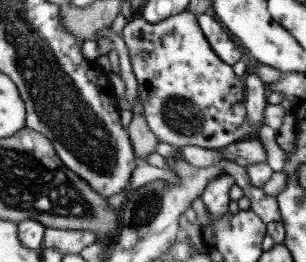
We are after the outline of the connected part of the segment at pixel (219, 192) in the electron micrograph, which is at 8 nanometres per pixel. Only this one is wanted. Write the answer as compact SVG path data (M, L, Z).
M220 174L214 180L210 180L206 184L206 188L202 190L200 202L206 206L210 220L218 220L218 218L222 218L224 212L228 212L228 204L230 204L228 190L232 188L232 184L234 184L234 180L230 176Z

